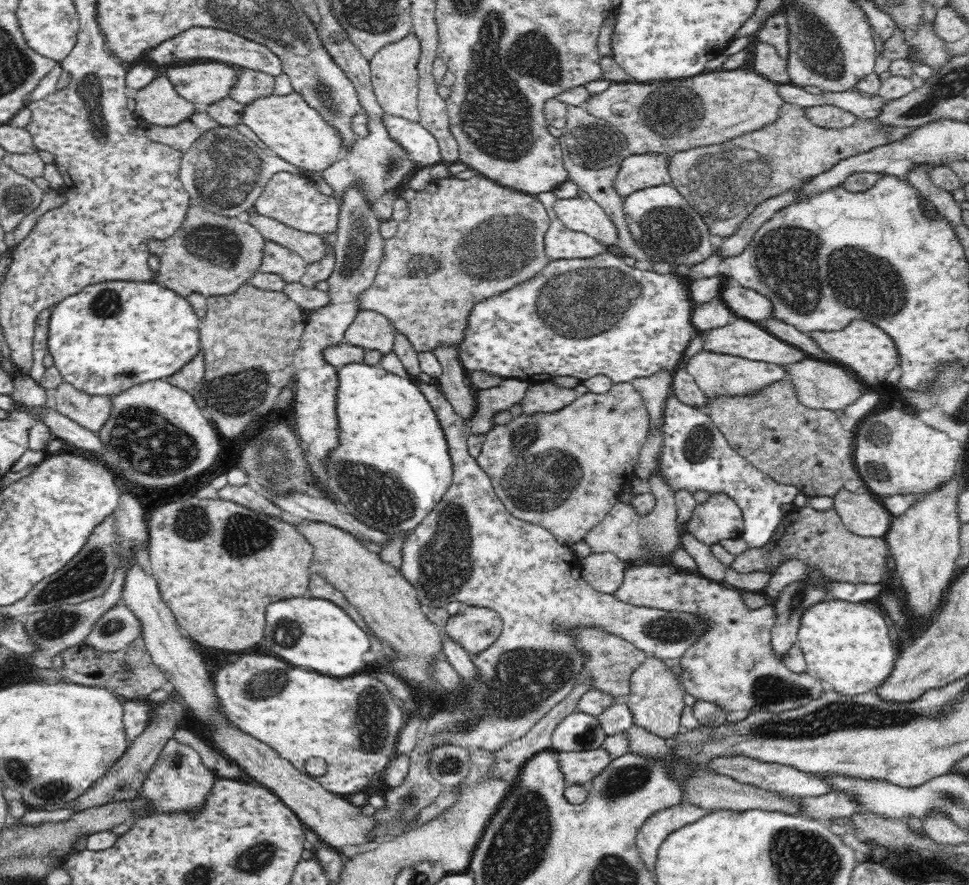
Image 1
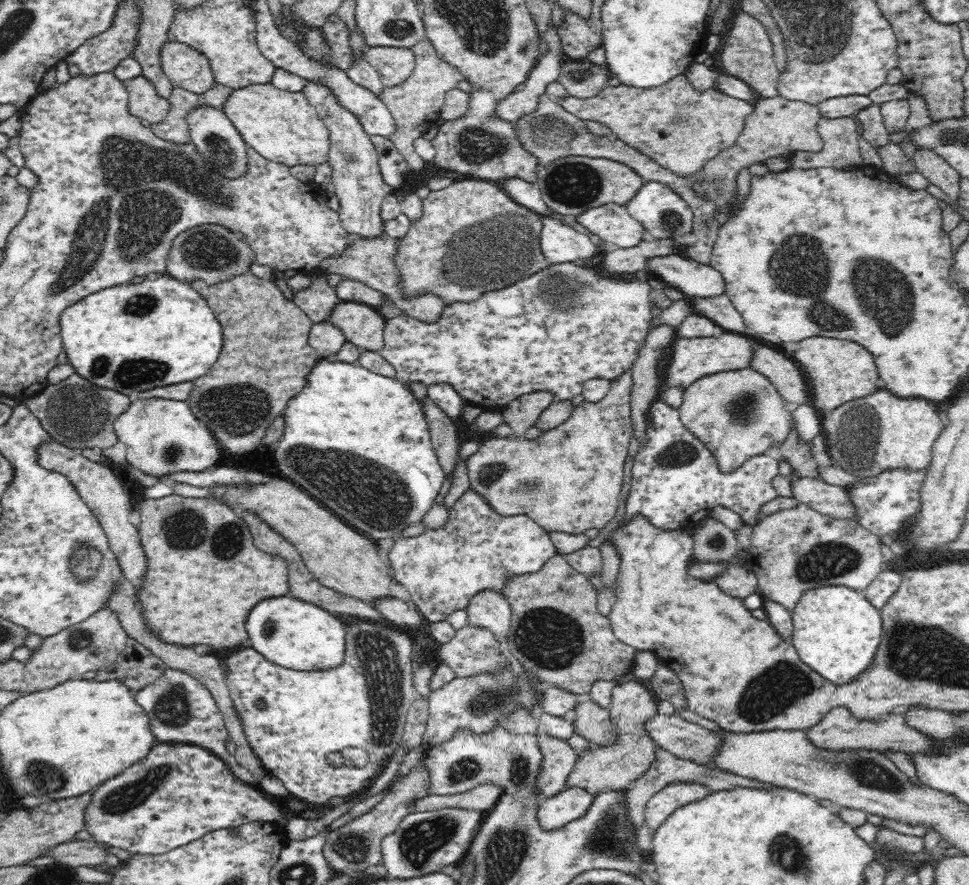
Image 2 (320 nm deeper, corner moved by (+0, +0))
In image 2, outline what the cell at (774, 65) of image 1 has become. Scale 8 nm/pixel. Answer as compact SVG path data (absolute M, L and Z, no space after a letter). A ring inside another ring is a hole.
M740 10L736 12L736 15L732 15L732 28L724 36L726 40L722 45L722 70L726 74L742 80L751 90L754 90L757 97L773 98L779 96L777 87L781 73L777 70L773 46L763 24L747 12Z

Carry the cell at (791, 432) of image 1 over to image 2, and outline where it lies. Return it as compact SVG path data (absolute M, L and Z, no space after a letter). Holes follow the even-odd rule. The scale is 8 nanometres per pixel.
M795 426L791 428L786 440L775 446L774 454L778 458L786 458L800 477L818 479L818 464L810 455L810 443L800 443Z

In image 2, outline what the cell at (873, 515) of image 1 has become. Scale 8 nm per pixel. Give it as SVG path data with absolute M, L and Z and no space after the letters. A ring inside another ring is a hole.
M798 477L790 482L792 496L799 503L816 512L834 518L854 519L854 505L846 495L846 488L823 481L821 478Z

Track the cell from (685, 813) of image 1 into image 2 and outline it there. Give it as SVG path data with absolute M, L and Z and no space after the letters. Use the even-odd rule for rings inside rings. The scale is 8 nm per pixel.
M674 782L664 786L646 803L645 825L650 831L655 831L679 807L694 800L702 800L710 792L706 784L697 782Z

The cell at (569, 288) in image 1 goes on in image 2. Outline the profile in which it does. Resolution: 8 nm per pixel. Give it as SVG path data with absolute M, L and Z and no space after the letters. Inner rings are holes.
M562 263L543 268L540 272L535 272L532 276L524 277L514 284L507 285L506 288L483 292L472 302L452 302L444 306L438 320L426 322L418 320L406 313L398 314L394 318L385 318L385 328L383 333L384 344L380 349L380 354L387 363L390 363L396 371L395 379L410 387L412 383L422 383L426 388L438 383L450 385L462 400L472 405L478 405L483 410L497 411L505 409L513 400L519 396L533 392L548 392L554 401L570 401L574 396L583 390L583 384L593 378L603 378L612 380L620 376L626 370L631 369L636 358L638 358L638 348L644 345L647 337L648 327L653 309L653 290L648 282L626 281L623 278L606 277L598 271L597 267L582 267L581 263Z

